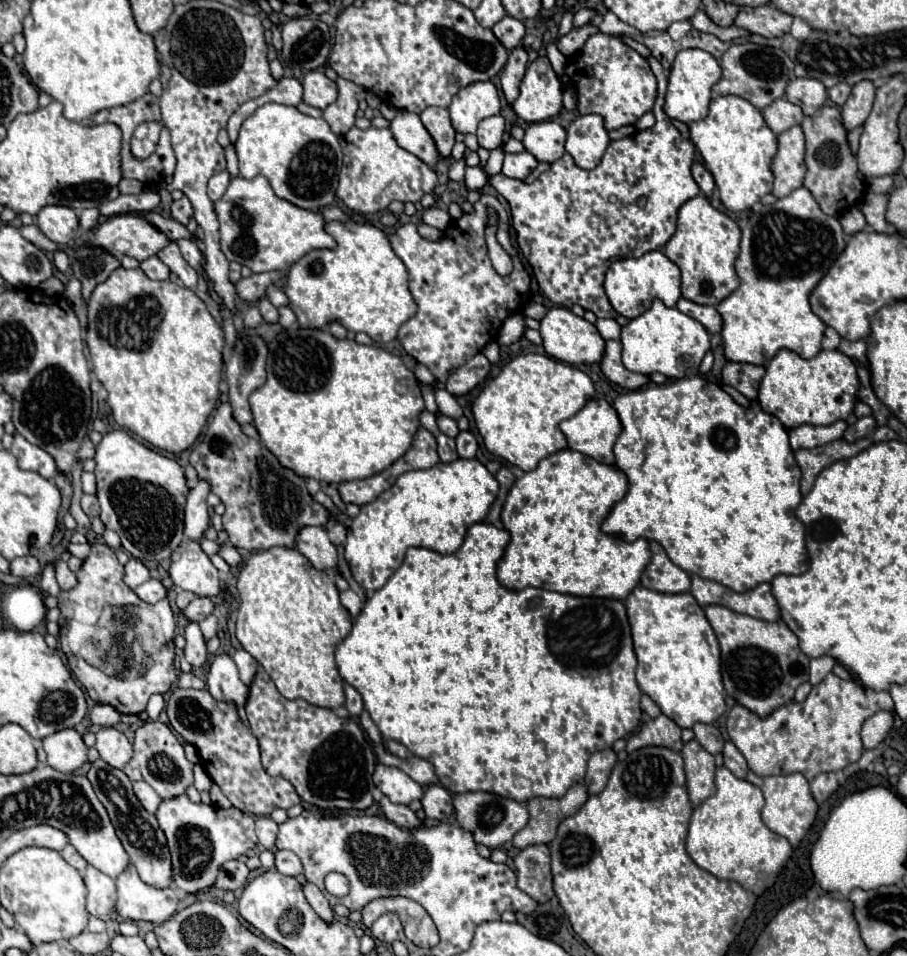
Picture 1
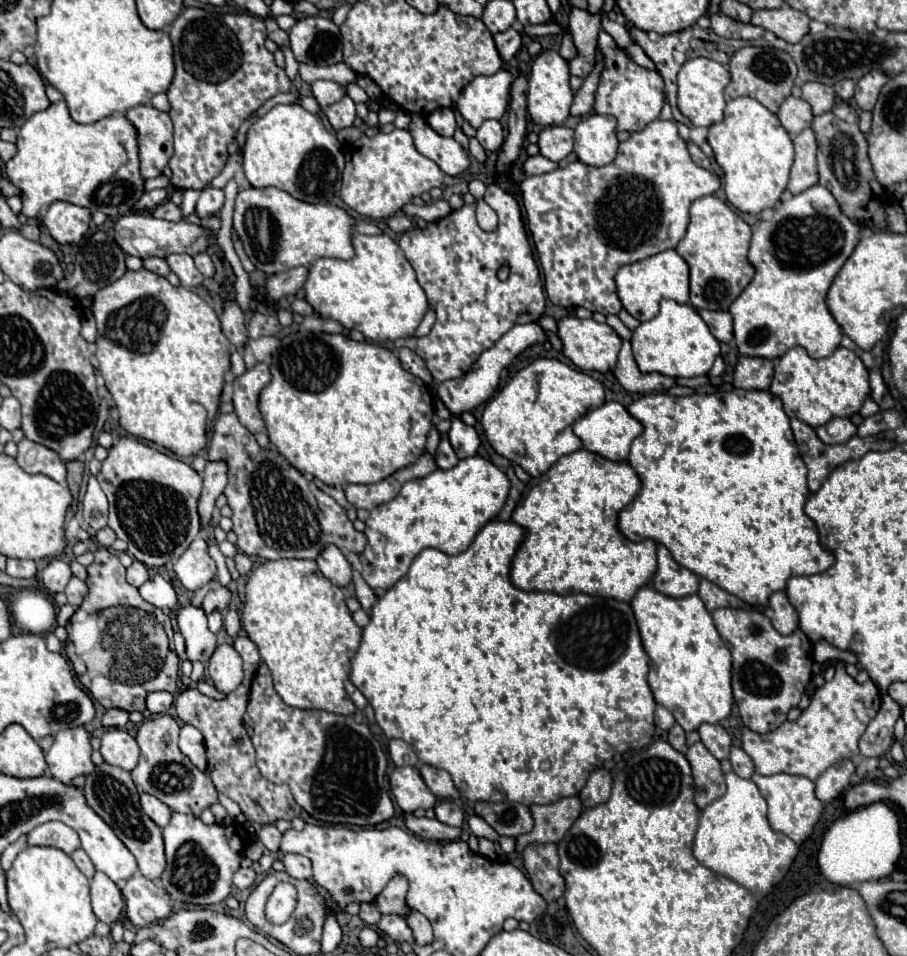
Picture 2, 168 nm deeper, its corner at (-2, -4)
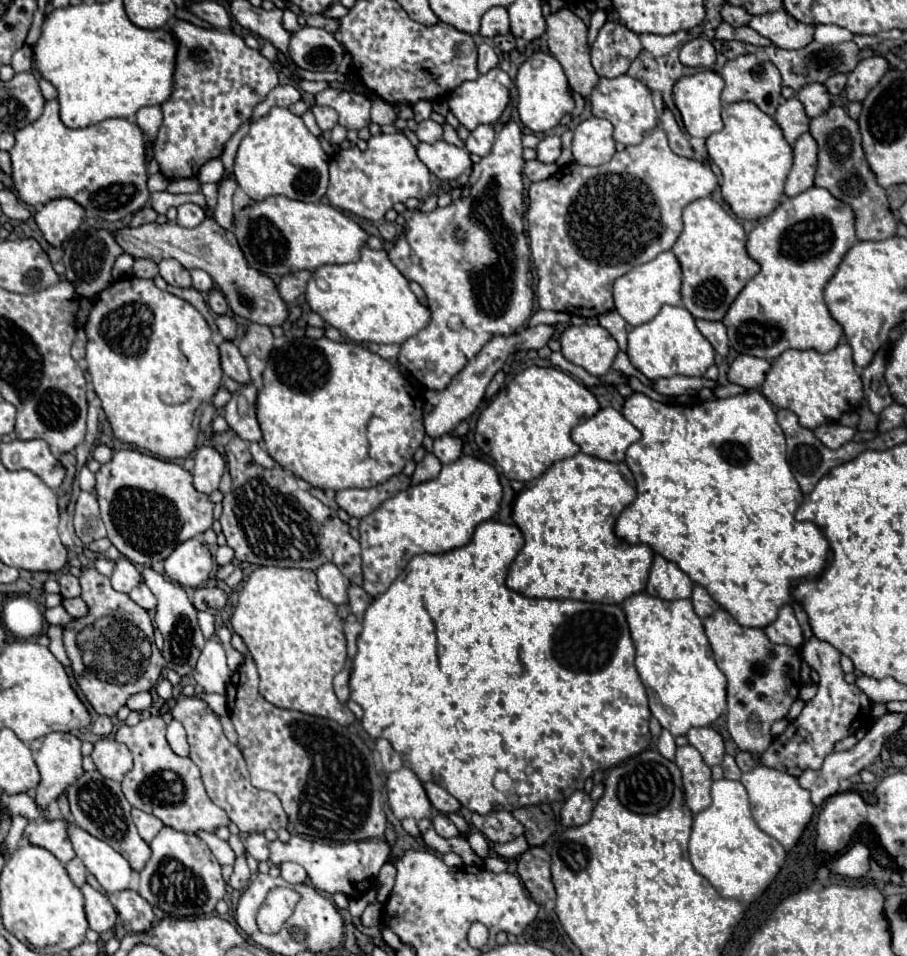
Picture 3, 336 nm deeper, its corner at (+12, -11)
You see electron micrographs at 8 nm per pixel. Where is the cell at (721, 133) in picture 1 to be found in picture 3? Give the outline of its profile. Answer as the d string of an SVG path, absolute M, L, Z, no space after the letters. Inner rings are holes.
M753 102L725 104L721 110L723 130L707 138L709 158L723 174L721 196L741 220L757 220L771 214L783 194L787 172L793 164L791 146L773 118L763 114Z

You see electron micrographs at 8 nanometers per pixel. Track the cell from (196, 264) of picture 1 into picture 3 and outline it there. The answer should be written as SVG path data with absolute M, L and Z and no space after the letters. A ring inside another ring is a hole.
M191 270L191 278L193 278L193 288L199 292L207 292L213 286L213 278L205 270Z

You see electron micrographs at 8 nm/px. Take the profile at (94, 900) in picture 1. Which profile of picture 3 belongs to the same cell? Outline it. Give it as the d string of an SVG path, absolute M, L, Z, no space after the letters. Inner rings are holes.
M85 884L81 888L81 892L85 896L85 914L87 914L89 928L99 934L111 930L117 920L117 912L115 912L113 904L107 900L107 896L103 896L99 890L91 888L89 884Z

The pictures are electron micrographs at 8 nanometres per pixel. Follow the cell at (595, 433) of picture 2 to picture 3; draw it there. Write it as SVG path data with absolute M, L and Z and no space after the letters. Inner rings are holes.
M601 408L595 416L577 424L571 438L589 456L623 462L625 450L641 438L641 432L615 408Z

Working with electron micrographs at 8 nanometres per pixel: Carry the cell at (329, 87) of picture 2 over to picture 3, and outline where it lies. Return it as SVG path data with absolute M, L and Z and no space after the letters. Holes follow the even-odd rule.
M327 88L315 96L315 104L335 108L339 112L339 118L345 128L361 130L371 124L371 118L369 118L371 100L367 96L347 92L347 90Z

